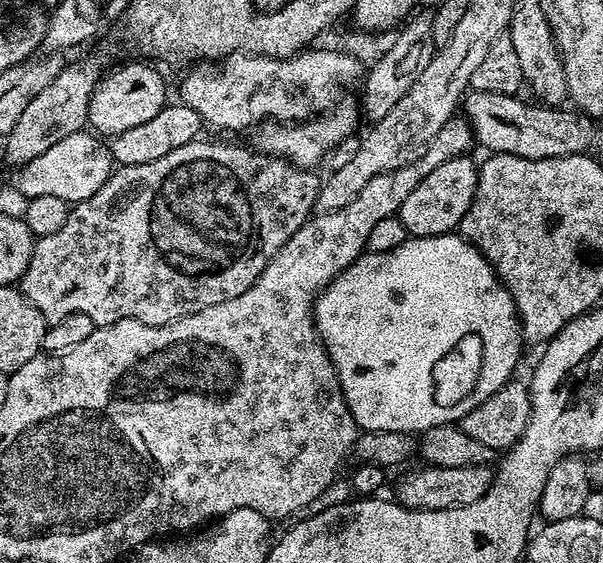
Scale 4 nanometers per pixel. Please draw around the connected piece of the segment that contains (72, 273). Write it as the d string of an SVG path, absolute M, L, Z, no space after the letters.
M204 137L197 138L196 142L190 145L182 145L182 149L174 149L171 153L166 153L166 157L158 157L158 161L146 161L146 165L130 165L129 167L117 166L113 170L112 176L106 181L106 185L102 185L102 189L98 189L98 193L94 193L94 197L90 197L86 201L75 204L69 210L66 217L66 225L62 225L62 229L58 229L58 233L50 233L49 235L39 236L34 245L34 253L30 257L30 265L26 265L26 273L20 278L20 292L30 301L30 305L34 305L34 309L38 309L38 313L42 313L45 324L51 325L62 321L71 315L85 315L90 317L90 321L94 321L97 327L109 327L123 319L133 319L134 321L142 321L146 325L166 325L170 321L178 321L184 315L190 313L198 313L202 309L206 309L210 305L222 305L222 301L230 301L230 297L238 297L242 293L246 293L246 289L250 289L250 285L254 281L258 281L258 277L262 273L262 269L266 269L266 265L274 257L274 253L278 249L282 249L282 245L286 245L286 241L295 231L301 227L305 221L313 214L316 205L316 194L320 191L322 182L321 176L316 176L315 170L306 167L295 167L292 163L280 159L277 155L266 155L263 151L257 151L251 146L235 147L232 143L207 143Z

